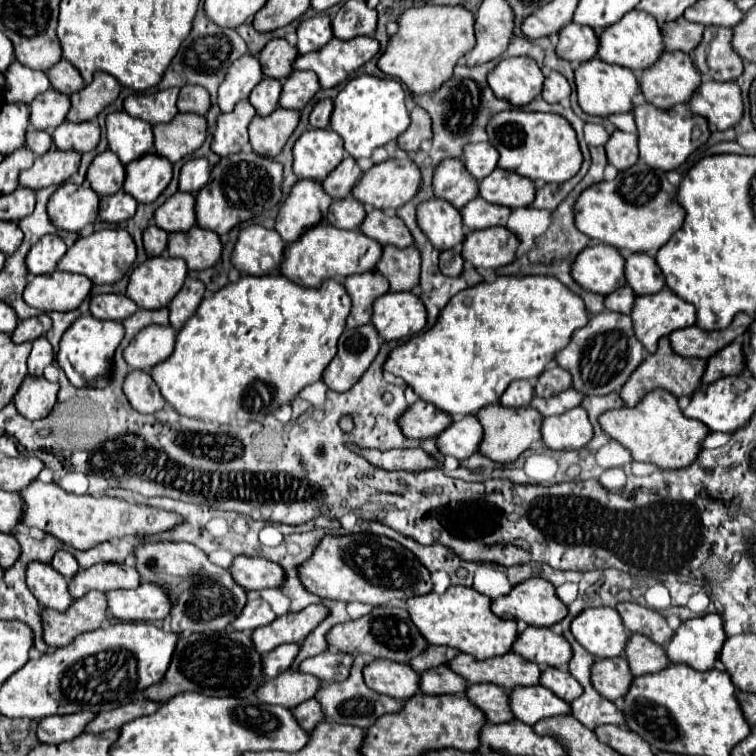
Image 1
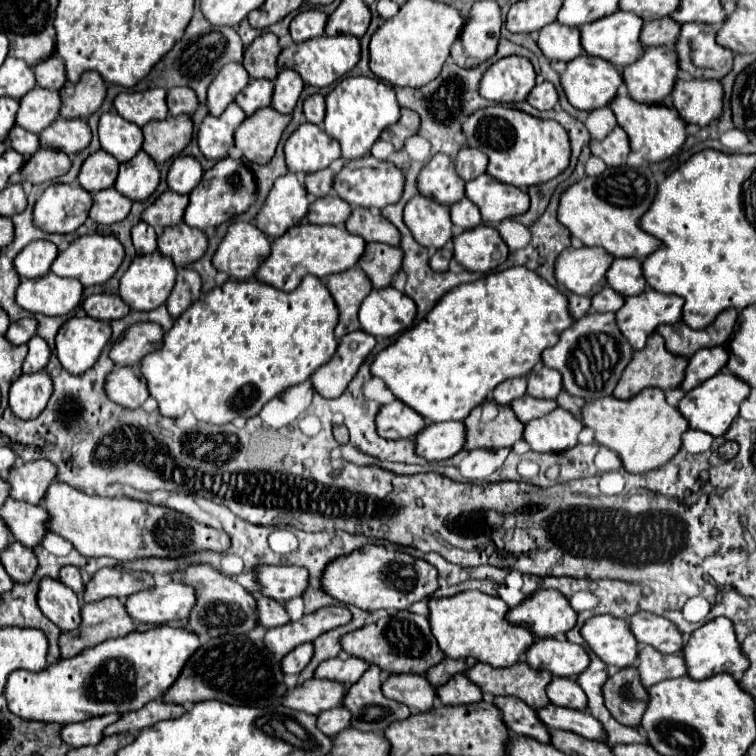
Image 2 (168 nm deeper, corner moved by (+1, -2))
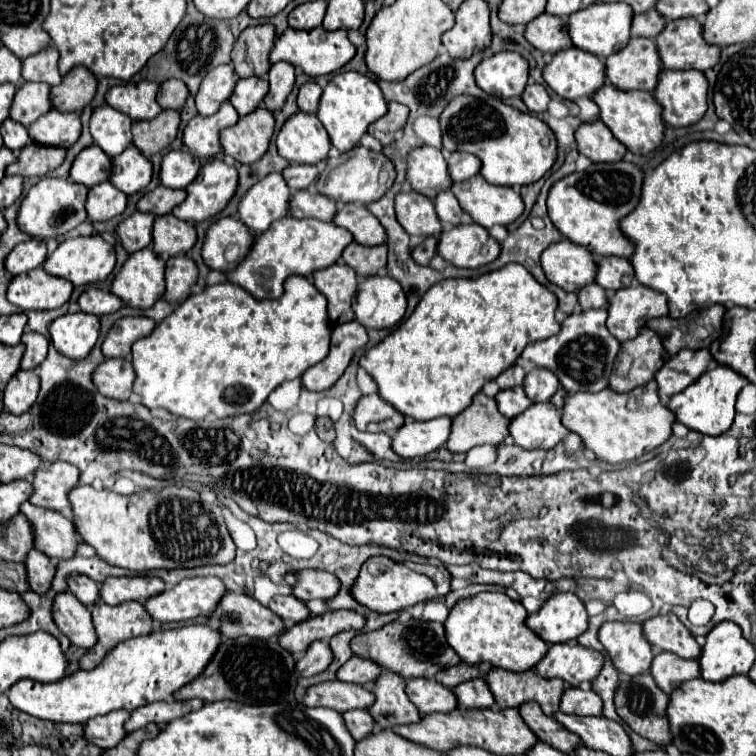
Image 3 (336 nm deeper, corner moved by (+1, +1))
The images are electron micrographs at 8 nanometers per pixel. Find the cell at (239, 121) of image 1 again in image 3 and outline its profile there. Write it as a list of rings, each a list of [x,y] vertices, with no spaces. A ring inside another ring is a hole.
[[[224,101],[214,115],[192,117],[184,129],[182,141],[196,157],[212,159],[222,149],[220,147],[220,131],[224,127],[234,125],[236,121],[238,121],[236,109],[228,101]]]

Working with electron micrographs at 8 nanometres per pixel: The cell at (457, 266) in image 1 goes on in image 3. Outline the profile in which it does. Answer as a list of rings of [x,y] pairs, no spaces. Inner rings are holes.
[[[426,237],[418,247],[412,249],[412,257],[418,265],[428,265],[428,261],[436,255],[436,237]]]

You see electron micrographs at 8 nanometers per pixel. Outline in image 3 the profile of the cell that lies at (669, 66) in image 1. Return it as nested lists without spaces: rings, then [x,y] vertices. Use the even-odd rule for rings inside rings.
[[[630,39],[620,53],[606,59],[606,79],[622,91],[652,91],[662,71],[660,55],[652,39]]]

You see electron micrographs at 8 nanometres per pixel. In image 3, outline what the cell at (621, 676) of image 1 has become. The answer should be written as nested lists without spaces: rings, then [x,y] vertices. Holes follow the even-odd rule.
[[[642,673],[630,679],[624,679],[624,683],[616,691],[616,713],[624,723],[632,727],[640,737],[650,739],[652,743],[664,747],[672,743],[672,733],[668,733],[668,717],[666,717],[666,707],[668,707],[668,695],[660,691],[656,685],[654,677],[650,673]]]

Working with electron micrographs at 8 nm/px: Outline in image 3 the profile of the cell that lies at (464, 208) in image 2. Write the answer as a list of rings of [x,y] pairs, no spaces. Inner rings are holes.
[[[450,189],[436,195],[434,207],[436,207],[438,219],[442,223],[448,223],[448,225],[458,225],[460,217],[464,215],[464,211],[460,209],[460,205],[458,205],[458,201],[456,201],[456,197],[454,197],[454,193]]]

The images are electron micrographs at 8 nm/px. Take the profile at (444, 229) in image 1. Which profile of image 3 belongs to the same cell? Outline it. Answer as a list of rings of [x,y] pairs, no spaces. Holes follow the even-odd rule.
[[[400,191],[394,197],[394,209],[396,219],[404,227],[404,231],[412,237],[428,237],[428,235],[440,235],[442,225],[434,211],[434,203],[416,193],[416,191]]]

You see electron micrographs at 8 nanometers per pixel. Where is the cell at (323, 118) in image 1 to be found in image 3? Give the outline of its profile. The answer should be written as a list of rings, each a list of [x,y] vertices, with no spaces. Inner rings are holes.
[[[306,81],[298,91],[298,107],[304,113],[316,113],[322,89],[316,81]]]

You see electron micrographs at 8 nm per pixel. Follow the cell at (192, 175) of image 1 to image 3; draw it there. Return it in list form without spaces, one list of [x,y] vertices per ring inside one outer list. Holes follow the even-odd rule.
[[[168,151],[160,163],[160,183],[170,189],[184,189],[200,169],[200,161],[186,151]]]

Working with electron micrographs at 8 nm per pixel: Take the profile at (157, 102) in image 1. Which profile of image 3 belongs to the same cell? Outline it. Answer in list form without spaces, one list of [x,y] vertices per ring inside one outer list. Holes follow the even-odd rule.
[[[152,81],[116,85],[116,87],[108,89],[106,103],[110,107],[126,113],[134,121],[152,119],[162,111],[162,107],[156,103],[158,89],[160,89],[158,83],[152,83]]]

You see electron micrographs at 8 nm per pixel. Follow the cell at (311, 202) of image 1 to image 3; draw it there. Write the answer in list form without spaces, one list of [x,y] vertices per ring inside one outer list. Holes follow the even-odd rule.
[[[268,173],[252,185],[238,203],[238,219],[254,233],[264,233],[272,221],[288,215],[290,189],[280,173]]]

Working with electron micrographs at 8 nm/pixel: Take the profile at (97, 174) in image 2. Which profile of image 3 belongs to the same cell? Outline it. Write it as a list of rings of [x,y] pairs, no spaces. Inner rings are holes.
[[[90,145],[76,155],[70,169],[70,177],[80,185],[92,187],[106,181],[110,177],[110,169],[110,157],[102,149],[98,149],[98,145]]]

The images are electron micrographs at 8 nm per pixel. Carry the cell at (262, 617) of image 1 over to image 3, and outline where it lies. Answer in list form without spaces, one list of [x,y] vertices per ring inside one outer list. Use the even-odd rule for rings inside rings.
[[[274,595],[268,605],[276,615],[280,615],[284,621],[300,623],[310,617],[310,611],[304,601],[300,601],[294,595]]]

